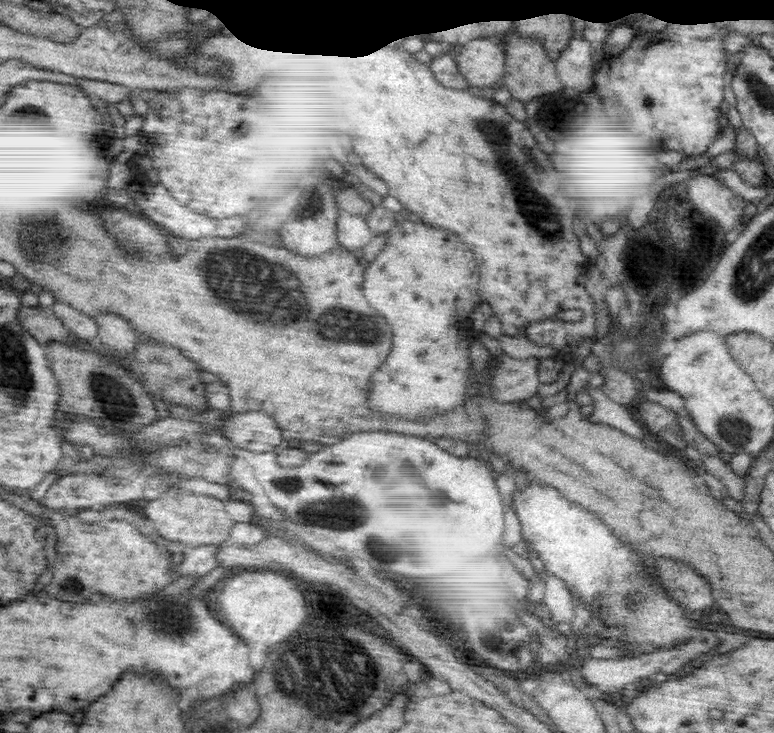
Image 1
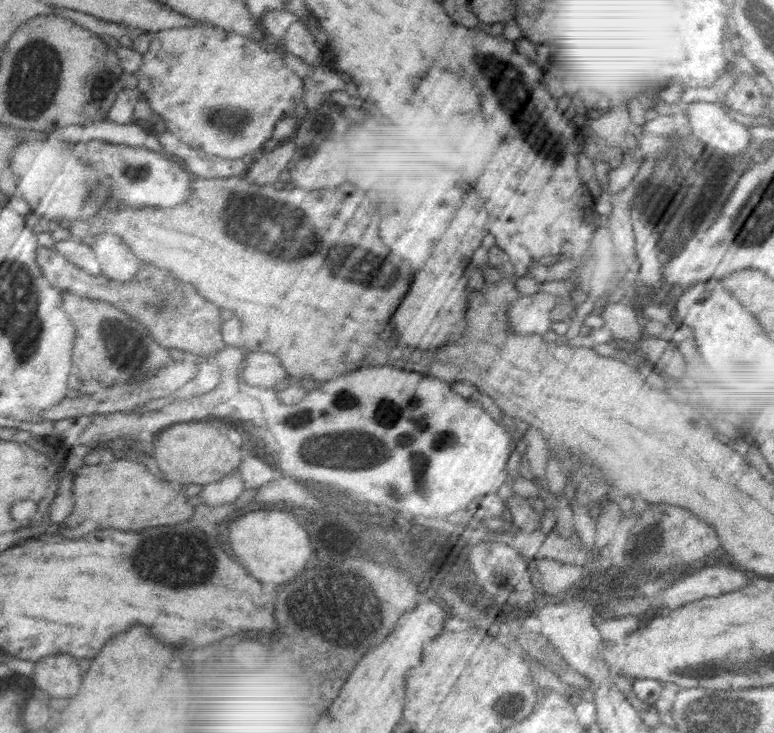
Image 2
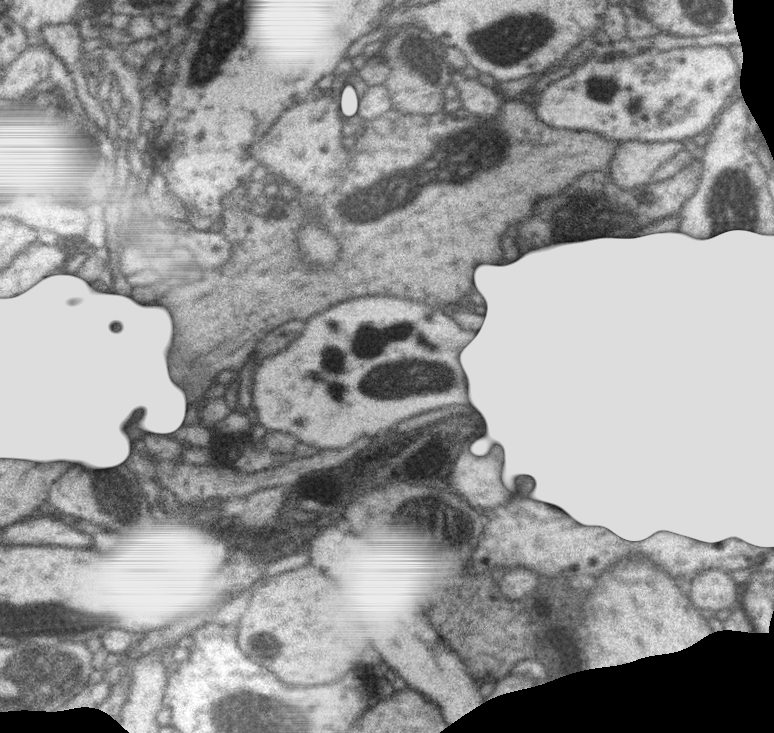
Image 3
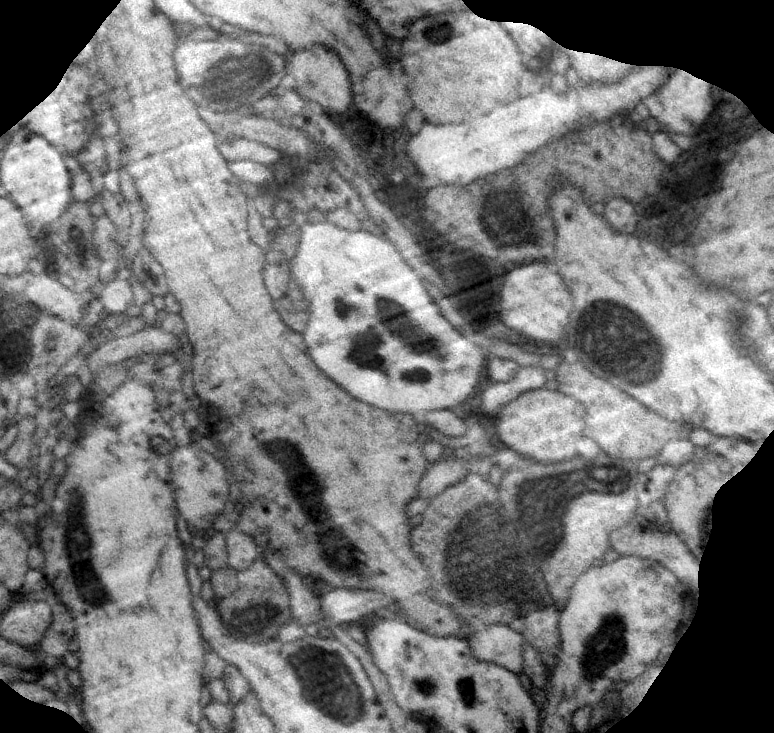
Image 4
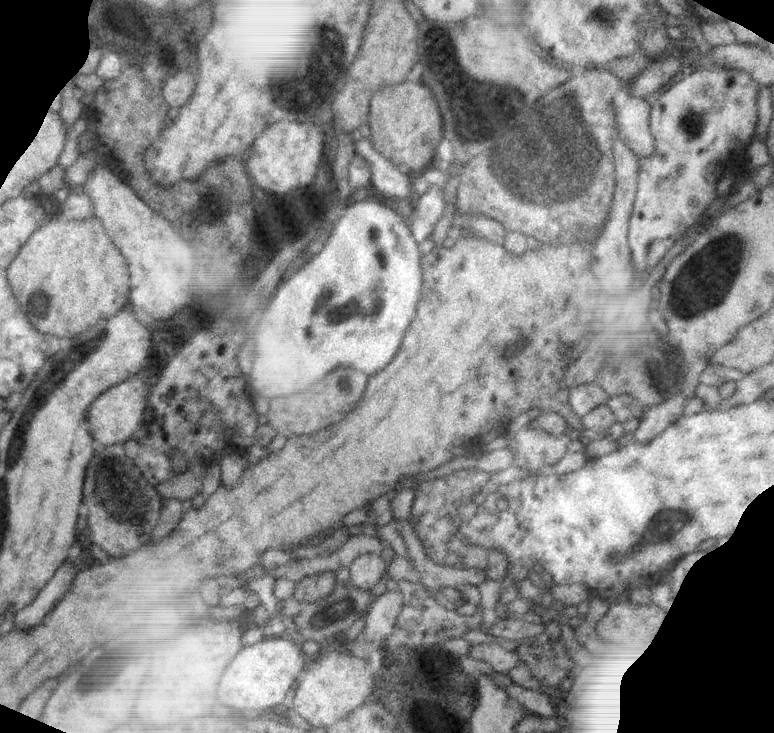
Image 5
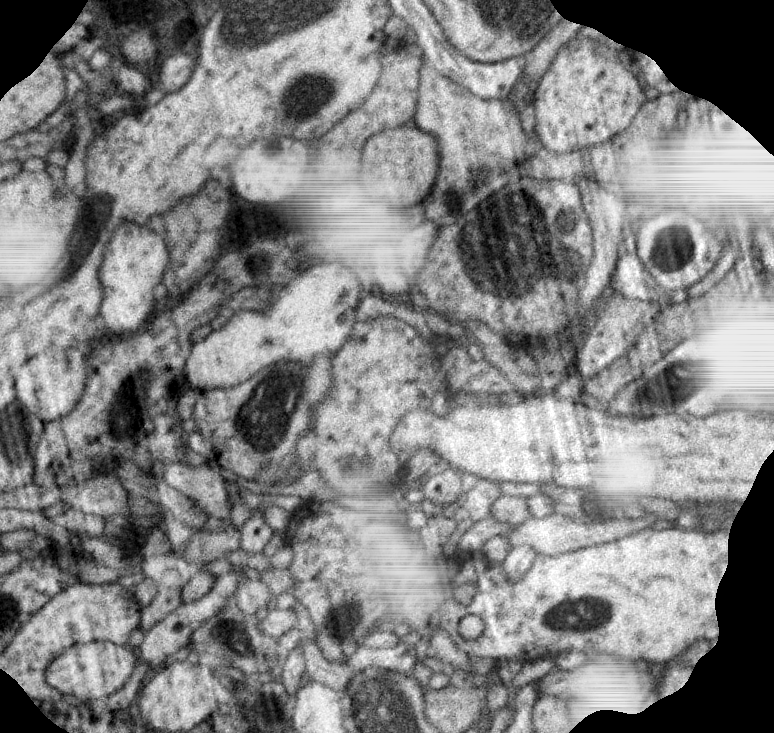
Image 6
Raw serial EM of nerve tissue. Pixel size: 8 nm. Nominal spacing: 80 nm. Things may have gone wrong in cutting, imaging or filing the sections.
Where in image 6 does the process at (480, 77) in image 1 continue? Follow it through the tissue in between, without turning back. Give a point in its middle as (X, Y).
(551, 723)

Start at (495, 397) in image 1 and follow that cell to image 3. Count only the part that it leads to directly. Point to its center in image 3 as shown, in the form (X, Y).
(212, 250)

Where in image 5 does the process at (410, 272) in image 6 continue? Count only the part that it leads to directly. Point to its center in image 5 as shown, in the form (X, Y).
(428, 209)

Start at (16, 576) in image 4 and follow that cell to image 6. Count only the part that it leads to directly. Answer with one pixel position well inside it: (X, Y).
(451, 711)

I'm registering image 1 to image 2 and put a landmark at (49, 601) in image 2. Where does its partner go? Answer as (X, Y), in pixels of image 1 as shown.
(41, 662)

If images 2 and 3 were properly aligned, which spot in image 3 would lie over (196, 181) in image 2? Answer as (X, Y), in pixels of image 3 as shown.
(543, 102)

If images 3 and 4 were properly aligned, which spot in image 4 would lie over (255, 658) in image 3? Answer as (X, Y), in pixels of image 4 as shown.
(433, 18)

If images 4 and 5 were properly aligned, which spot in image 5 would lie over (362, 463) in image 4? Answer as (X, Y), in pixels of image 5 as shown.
(478, 295)

